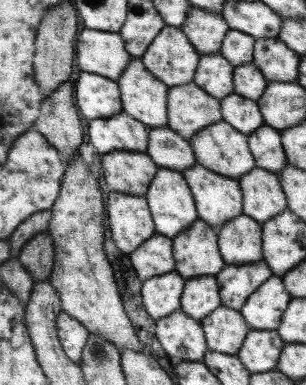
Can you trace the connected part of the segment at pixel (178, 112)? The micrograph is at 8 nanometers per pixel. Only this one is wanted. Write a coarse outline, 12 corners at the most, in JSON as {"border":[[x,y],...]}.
{"border":[[200,85],[168,90],[168,127],[191,142],[221,122],[217,98]]}

